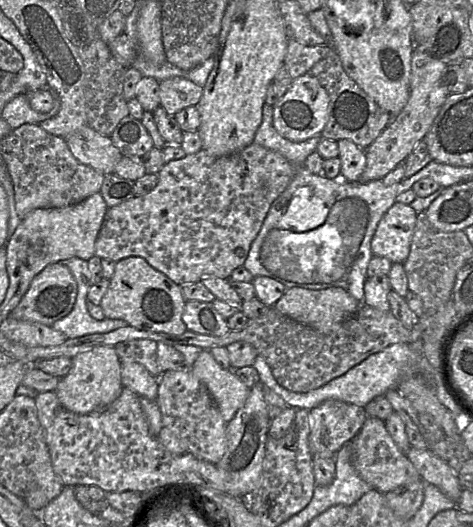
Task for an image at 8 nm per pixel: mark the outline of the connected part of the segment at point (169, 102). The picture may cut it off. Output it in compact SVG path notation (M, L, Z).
M172 77L160 82L160 105L174 115L183 108L196 106L203 87L183 77Z

